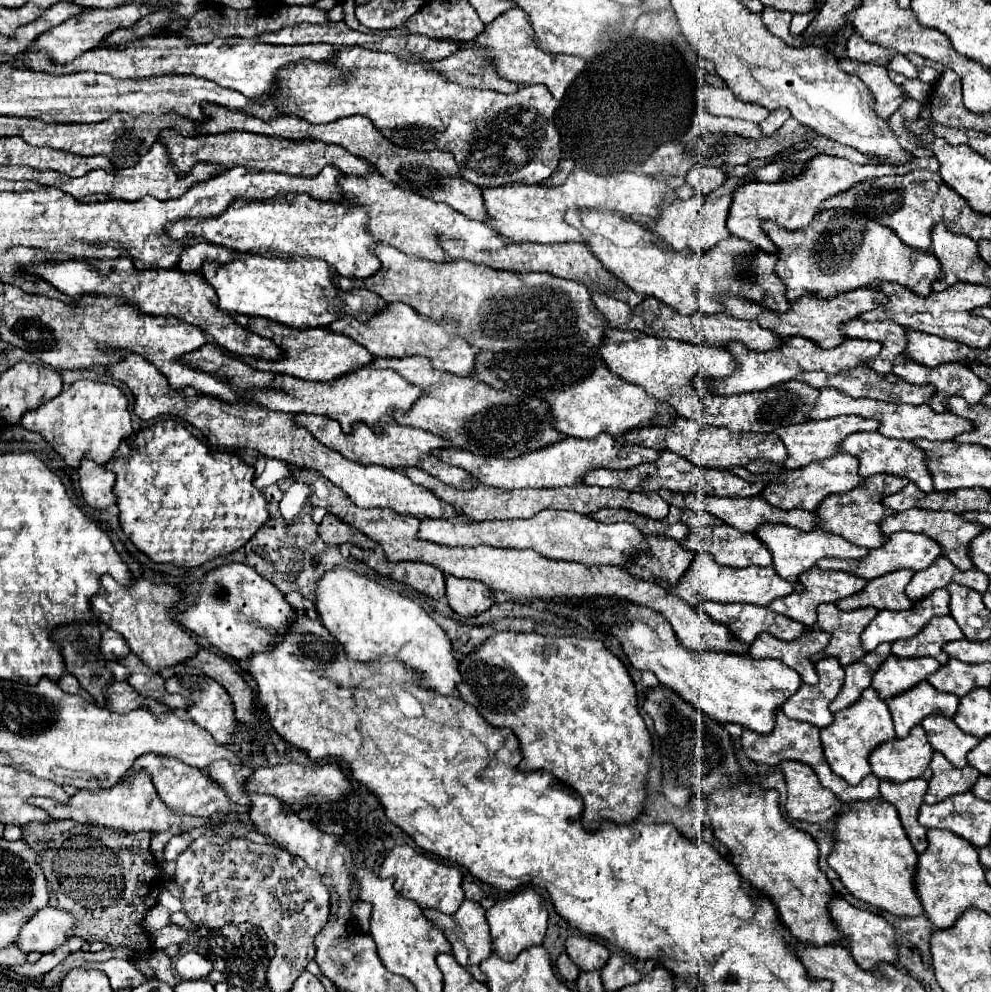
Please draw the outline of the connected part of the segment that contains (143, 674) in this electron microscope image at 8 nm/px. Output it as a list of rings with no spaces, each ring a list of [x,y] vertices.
[[[137,665],[135,673],[129,677],[129,683],[135,687],[137,693],[145,695],[145,697],[153,697],[161,703],[167,703],[173,709],[189,709],[189,705],[193,705],[191,701],[183,701],[179,695],[171,695],[165,691],[165,681],[161,679],[161,675],[153,673],[147,665]]]

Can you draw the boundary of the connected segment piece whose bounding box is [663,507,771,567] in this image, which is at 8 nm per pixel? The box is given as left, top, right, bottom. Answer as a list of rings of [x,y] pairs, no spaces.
[[[669,507],[669,515],[663,519],[663,523],[687,523],[689,525],[689,537],[679,541],[681,547],[699,553],[707,551],[715,557],[717,563],[729,565],[729,567],[749,567],[749,565],[771,565],[771,555],[763,543],[751,533],[741,533],[727,523],[721,523],[721,519],[715,519],[709,513],[695,513],[695,511],[685,511],[677,507]]]

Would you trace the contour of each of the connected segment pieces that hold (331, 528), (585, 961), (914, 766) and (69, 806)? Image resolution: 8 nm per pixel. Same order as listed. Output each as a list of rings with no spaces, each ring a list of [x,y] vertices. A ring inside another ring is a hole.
[[[329,513],[323,517],[321,525],[317,527],[317,533],[327,545],[351,543],[351,545],[357,545],[361,549],[375,549],[377,547],[377,543],[371,541],[367,535],[363,535],[355,527],[339,521],[335,515],[329,515]]]
[[[573,935],[567,939],[567,955],[581,971],[597,971],[609,959],[609,949],[589,937]]]
[[[915,725],[905,739],[889,739],[875,747],[869,755],[873,775],[879,779],[889,779],[893,783],[903,783],[915,777],[931,779],[929,761],[933,757],[933,747],[929,745],[921,725]]]
[[[141,771],[127,781],[121,781],[109,789],[97,789],[97,791],[85,791],[79,789],[67,803],[59,803],[55,799],[47,797],[37,797],[37,807],[41,807],[47,815],[53,819],[73,819],[77,823],[87,823],[87,825],[103,825],[103,827],[113,827],[113,829],[123,829],[123,831],[167,831],[171,825],[177,825],[181,831],[187,831],[189,827],[201,827],[209,823],[217,823],[219,819],[201,819],[201,817],[191,817],[191,815],[181,815],[177,811],[169,811],[165,803],[161,803],[161,797],[157,795],[149,773]]]

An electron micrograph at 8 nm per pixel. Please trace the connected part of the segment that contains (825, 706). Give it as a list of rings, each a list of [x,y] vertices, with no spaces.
[[[825,657],[815,663],[819,683],[801,685],[799,691],[783,703],[783,713],[789,719],[805,721],[815,727],[827,727],[833,721],[829,703],[837,697],[843,687],[843,667],[835,657]]]

